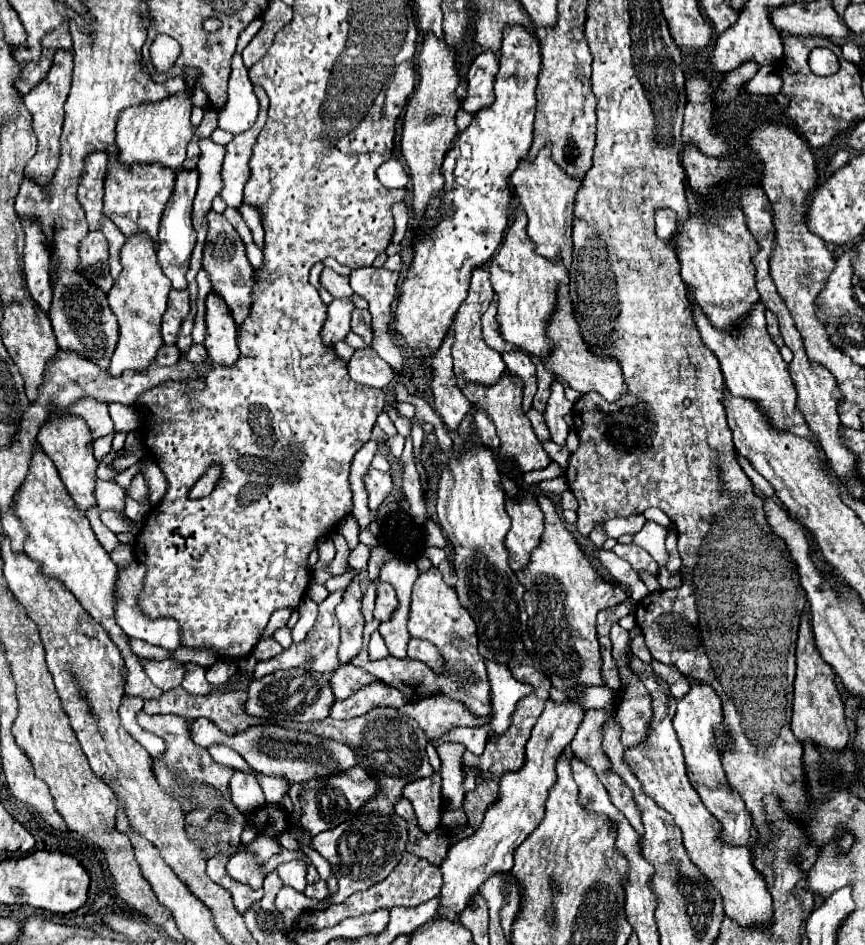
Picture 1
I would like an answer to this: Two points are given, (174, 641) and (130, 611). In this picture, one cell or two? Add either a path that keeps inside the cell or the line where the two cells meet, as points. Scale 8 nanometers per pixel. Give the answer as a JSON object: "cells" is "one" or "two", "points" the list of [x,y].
{"cells":"one","points":[[168,633],[143,636]]}

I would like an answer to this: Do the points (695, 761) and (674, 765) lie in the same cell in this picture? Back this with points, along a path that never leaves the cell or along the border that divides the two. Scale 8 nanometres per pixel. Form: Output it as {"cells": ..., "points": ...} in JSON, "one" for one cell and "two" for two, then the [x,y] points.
{"cells":"two","points":[[677,710],[673,719],[673,727],[682,747],[686,774],[692,788],[694,788],[700,800],[702,800],[702,804],[706,806],[711,814]]}

